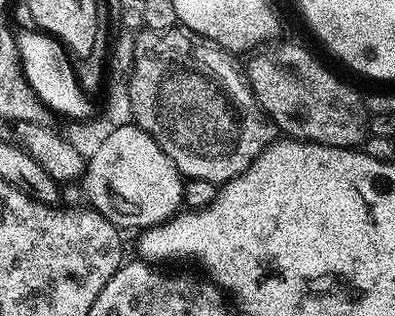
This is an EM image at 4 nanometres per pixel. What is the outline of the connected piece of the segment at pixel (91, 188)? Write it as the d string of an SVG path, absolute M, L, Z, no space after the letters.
M135 123L118 125L110 132L112 133L97 146L96 153L89 155L86 160L82 185L84 184L84 192L88 195L87 203L122 230L143 230L152 228L155 224L167 223L181 211L184 204L185 177L181 176L174 162L162 150L162 146L158 146L158 142L154 142L150 134L137 128Z

